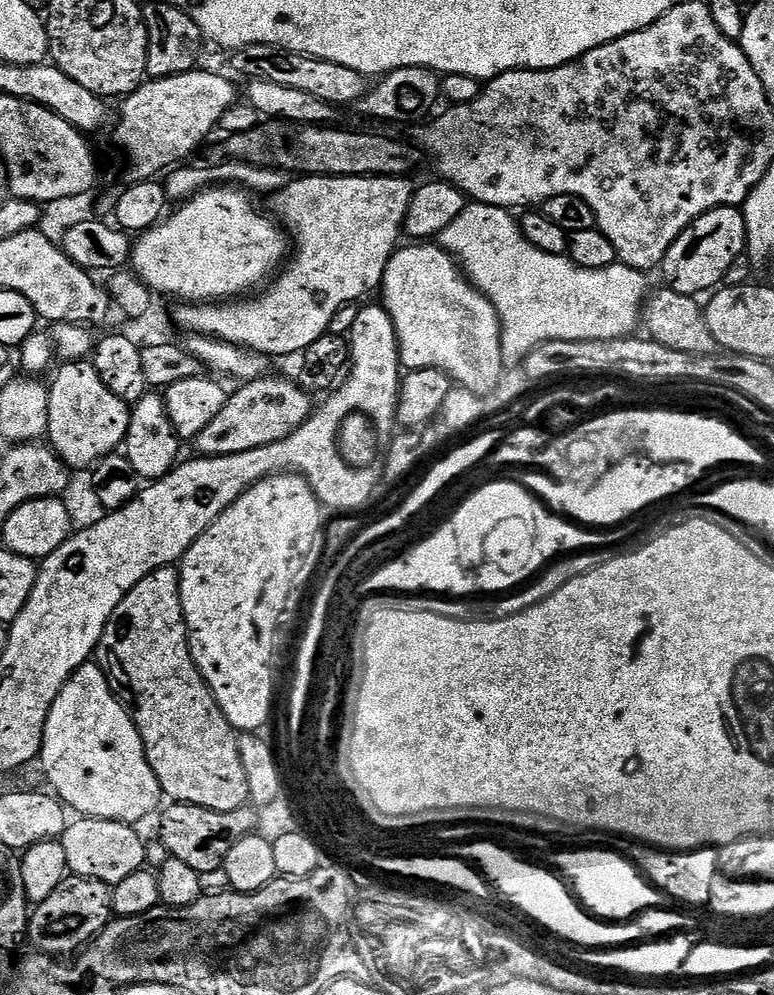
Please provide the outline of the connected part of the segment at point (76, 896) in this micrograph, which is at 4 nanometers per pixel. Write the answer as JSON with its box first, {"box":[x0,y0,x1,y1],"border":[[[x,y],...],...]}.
{"box":[28,875,113,958],"border":[[[69,875],[42,903],[35,905],[28,922],[28,944],[37,953],[68,958],[79,953],[113,919],[112,888],[90,877]]]}

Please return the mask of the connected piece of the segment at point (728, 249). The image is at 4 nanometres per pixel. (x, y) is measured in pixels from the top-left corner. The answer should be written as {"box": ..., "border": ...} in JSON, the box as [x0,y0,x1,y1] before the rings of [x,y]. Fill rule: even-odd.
{"box":[662,207,746,297],"border":[[[739,207],[735,208],[715,208],[706,214],[702,214],[686,230],[682,230],[680,237],[670,246],[670,250],[664,255],[662,273],[666,279],[667,287],[672,288],[678,294],[699,297],[700,292],[708,294],[721,283],[726,270],[733,265],[734,258],[738,258],[746,252],[746,222],[743,211]]]}

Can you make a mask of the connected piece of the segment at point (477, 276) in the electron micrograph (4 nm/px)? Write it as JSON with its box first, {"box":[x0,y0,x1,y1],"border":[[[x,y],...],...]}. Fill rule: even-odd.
{"box":[438,203,650,361],"border":[[[469,203],[462,214],[442,230],[438,244],[449,255],[458,258],[473,287],[493,304],[500,323],[508,328],[508,352],[524,352],[522,361],[530,350],[546,342],[623,340],[625,336],[633,335],[641,323],[644,302],[650,292],[644,277],[647,275],[641,269],[617,262],[602,270],[586,270],[569,260],[567,255],[546,254],[538,250],[538,246],[526,242],[519,219],[509,209]]]}

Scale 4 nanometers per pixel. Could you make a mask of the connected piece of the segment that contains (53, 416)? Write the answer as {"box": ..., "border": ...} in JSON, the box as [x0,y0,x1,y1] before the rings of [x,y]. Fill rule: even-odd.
{"box":[47,359,130,469],"border":[[[87,359],[64,362],[48,384],[49,422],[47,443],[69,469],[91,469],[103,456],[111,456],[123,445],[130,430],[130,405],[106,390],[98,370]]]}

